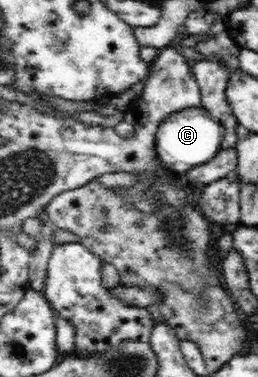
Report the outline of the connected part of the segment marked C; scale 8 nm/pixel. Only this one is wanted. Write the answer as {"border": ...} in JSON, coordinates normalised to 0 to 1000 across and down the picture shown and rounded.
{"border":[[[787,284],[705,289],[655,302],[616,329],[601,355],[601,398],[612,401],[643,446],[686,462],[814,430],[857,395],[868,358],[868,332],[829,318],[806,289]]]}

